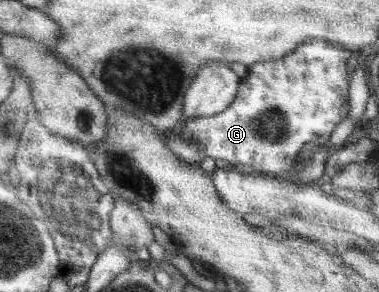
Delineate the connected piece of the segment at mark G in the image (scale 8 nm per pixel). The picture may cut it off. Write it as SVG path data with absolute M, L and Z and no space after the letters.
M313 38L308 42L303 42L301 46L289 52L289 54L281 56L281 59L254 63L248 66L249 71L247 71L247 75L241 78L237 95L231 102L231 105L215 115L187 118L184 133L201 146L204 155L214 159L220 158L227 162L227 166L234 167L235 164L249 165L254 168L254 174L263 173L264 175L279 175L282 171L289 171L293 167L293 159L299 154L304 145L309 142L315 142L319 147L328 145L337 124L345 121L345 118L349 118L349 82L351 81L351 72L347 66L347 61L354 54L354 51L345 49L343 46L331 45L325 39Z

